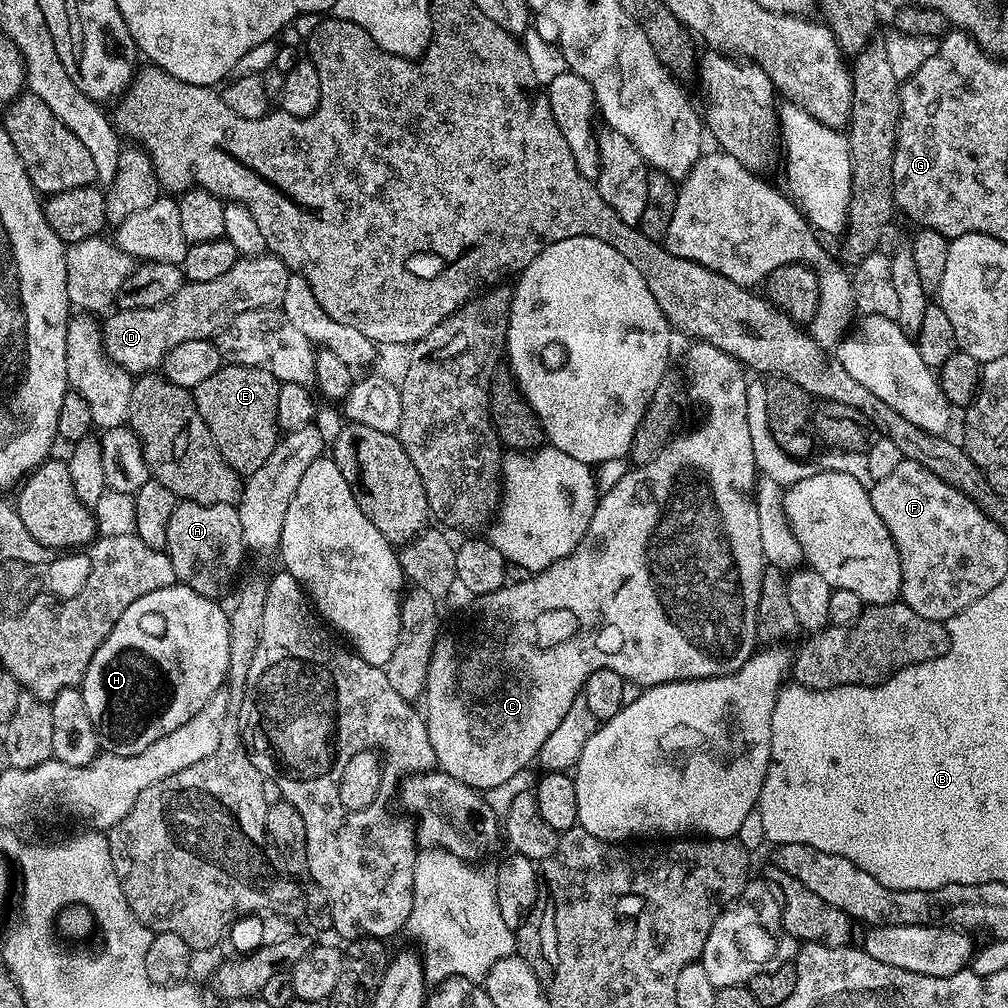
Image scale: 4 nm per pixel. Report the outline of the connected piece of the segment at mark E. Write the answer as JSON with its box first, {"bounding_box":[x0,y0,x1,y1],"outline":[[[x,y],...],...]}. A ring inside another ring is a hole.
{"bounding_box":[194,363,281,478],"outline":[[[225,363],[210,378],[204,382],[198,382],[194,390],[194,399],[198,414],[202,414],[202,422],[210,430],[222,458],[235,472],[240,473],[241,477],[247,478],[270,458],[270,454],[276,449],[278,443],[278,394],[280,393],[281,381],[274,378],[272,372],[265,368],[251,368],[241,364]]]}

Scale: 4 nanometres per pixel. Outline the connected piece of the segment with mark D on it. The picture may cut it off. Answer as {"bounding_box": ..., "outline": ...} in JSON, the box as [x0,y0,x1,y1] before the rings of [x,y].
{"bounding_box":[102,254,289,374],"outline":[[[261,254],[245,256],[237,259],[226,274],[214,278],[210,282],[185,282],[173,294],[172,299],[166,300],[153,308],[120,308],[113,311],[108,321],[102,324],[102,339],[104,353],[120,368],[133,374],[148,374],[159,369],[168,349],[178,346],[187,340],[207,340],[215,337],[229,322],[236,319],[238,314],[255,308],[270,308],[279,305],[286,292],[286,282],[289,270],[279,256],[275,254]]]}

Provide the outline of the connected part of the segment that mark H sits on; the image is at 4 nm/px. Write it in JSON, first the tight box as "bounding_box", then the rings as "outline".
{"bounding_box":[78,582,232,756],"outline":[[[177,582],[168,584],[164,588],[159,588],[153,592],[142,594],[142,598],[138,598],[134,602],[130,602],[130,606],[126,606],[126,610],[118,618],[118,622],[114,622],[114,626],[98,646],[98,650],[94,650],[88,668],[84,672],[84,678],[78,685],[80,697],[86,706],[86,714],[94,726],[104,752],[112,752],[116,756],[138,754],[142,750],[146,750],[146,746],[150,746],[150,742],[158,742],[158,738],[178,730],[178,726],[190,722],[190,718],[199,716],[200,711],[208,707],[210,701],[215,697],[212,695],[219,690],[220,683],[223,682],[224,675],[227,674],[228,668],[230,669],[232,664],[232,643],[229,641],[228,612],[224,608],[223,610],[220,609],[216,604],[219,603],[213,597],[198,594],[184,584]]]}

